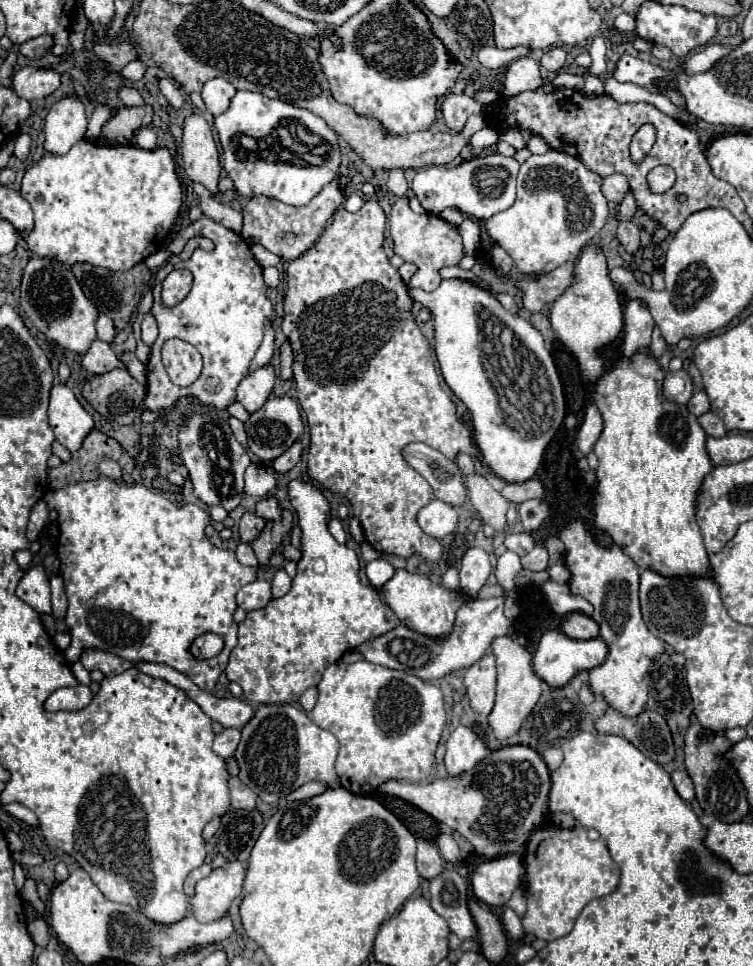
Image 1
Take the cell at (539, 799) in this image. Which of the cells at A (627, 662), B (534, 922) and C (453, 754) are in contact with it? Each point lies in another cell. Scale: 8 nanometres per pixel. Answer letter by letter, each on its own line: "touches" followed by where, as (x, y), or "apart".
A: apart
B: touches (527, 836)
C: touches (471, 768)

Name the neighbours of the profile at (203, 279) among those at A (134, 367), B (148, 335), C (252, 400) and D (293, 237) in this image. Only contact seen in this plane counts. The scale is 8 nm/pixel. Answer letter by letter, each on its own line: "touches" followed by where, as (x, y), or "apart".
A: touches (146, 376)
B: touches (157, 328)
C: touches (241, 380)
D: touches (245, 239)

